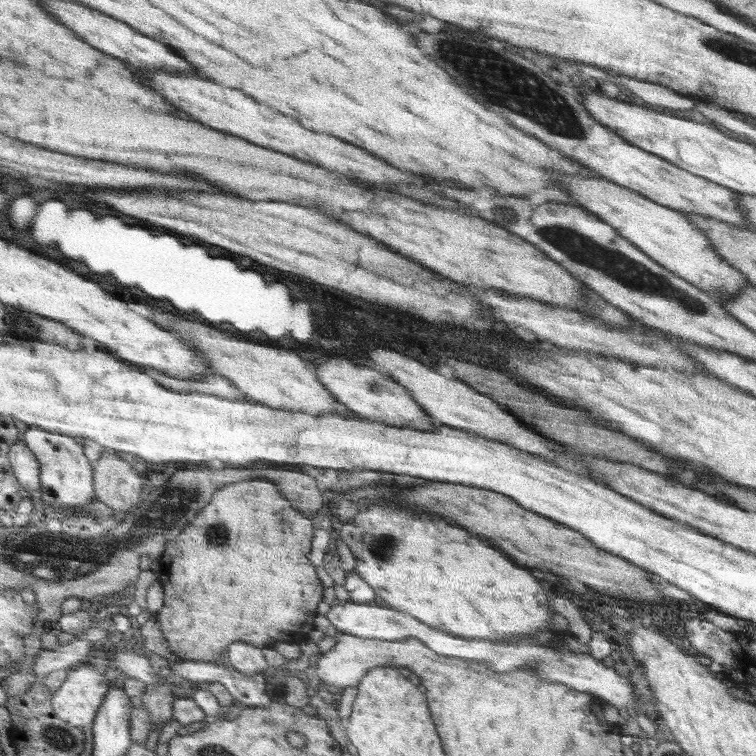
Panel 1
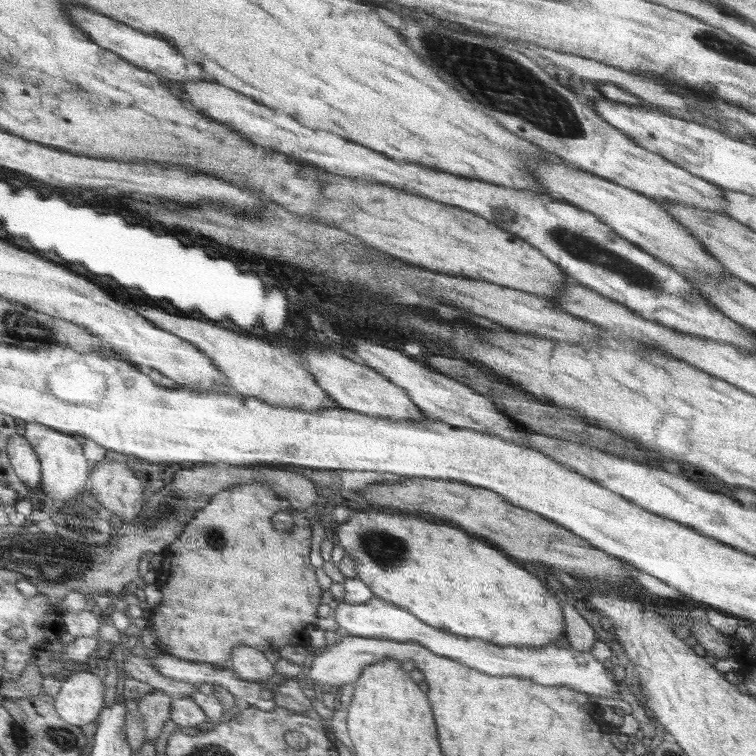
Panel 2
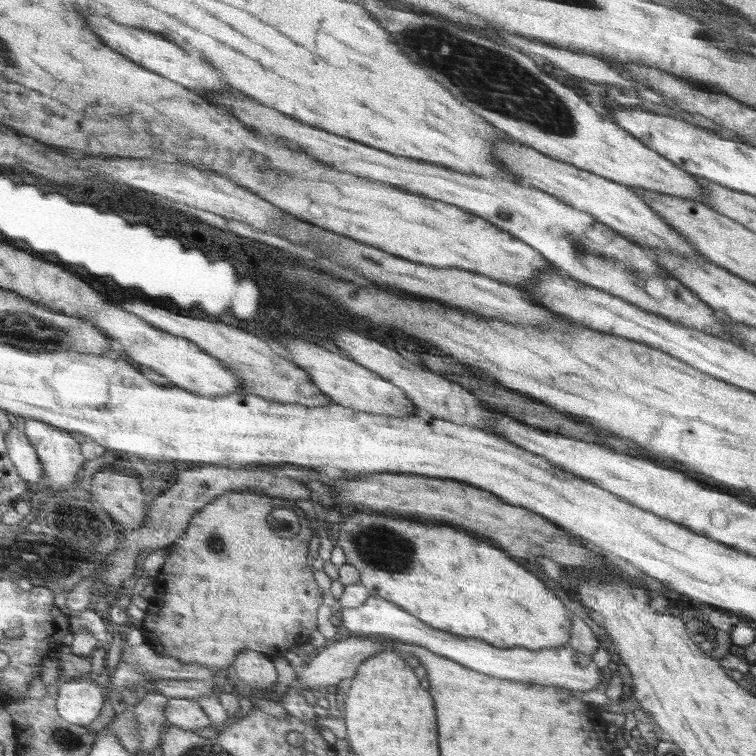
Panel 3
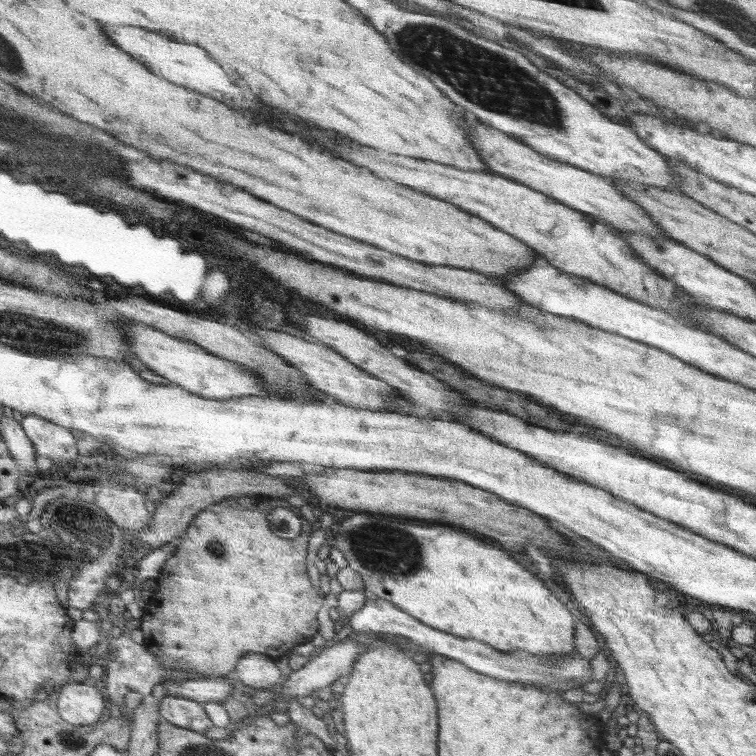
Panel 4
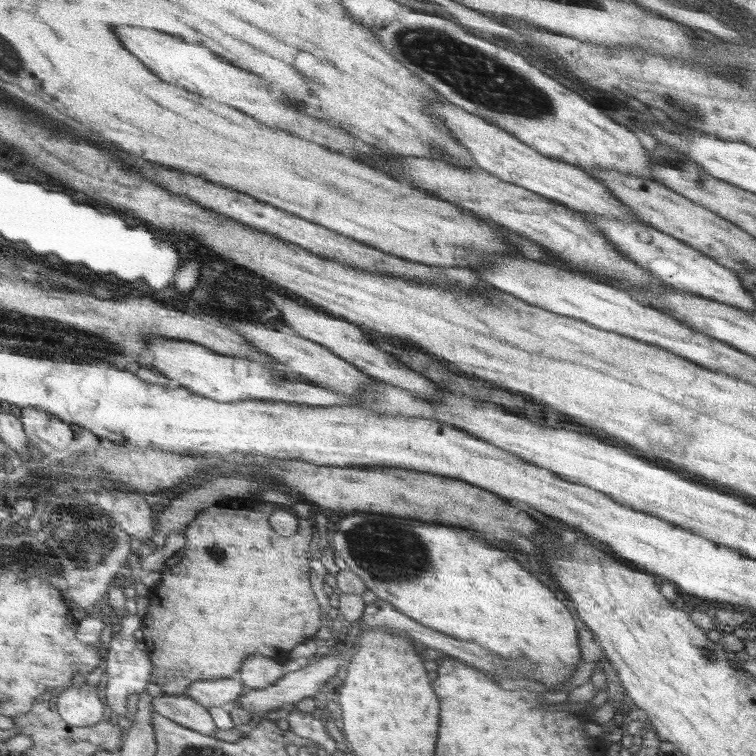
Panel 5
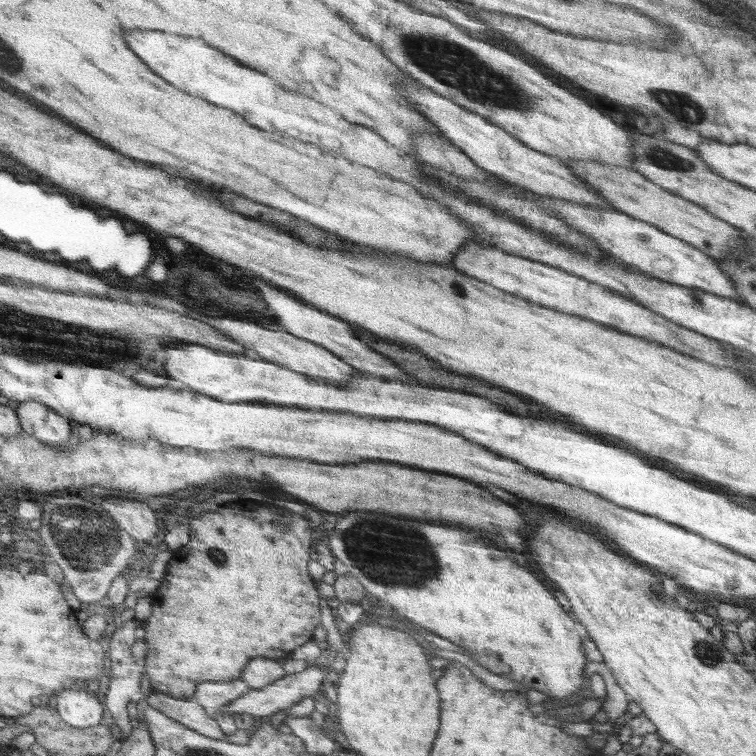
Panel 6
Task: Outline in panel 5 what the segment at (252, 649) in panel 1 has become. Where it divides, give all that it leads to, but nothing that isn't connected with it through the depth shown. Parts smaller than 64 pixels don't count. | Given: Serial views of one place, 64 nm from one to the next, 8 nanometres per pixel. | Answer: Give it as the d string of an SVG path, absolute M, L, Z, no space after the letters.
M256 655L246 659L240 668L237 678L243 682L246 689L264 689L280 681L284 676L278 662L272 658Z

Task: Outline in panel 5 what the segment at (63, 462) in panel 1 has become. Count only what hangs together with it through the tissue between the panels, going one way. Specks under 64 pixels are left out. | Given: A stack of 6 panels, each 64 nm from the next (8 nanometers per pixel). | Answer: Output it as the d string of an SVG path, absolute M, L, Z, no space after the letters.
M39 406L24 408L21 419L31 444L43 450L45 454L52 454L58 450L68 452L68 446L76 438L71 424Z

